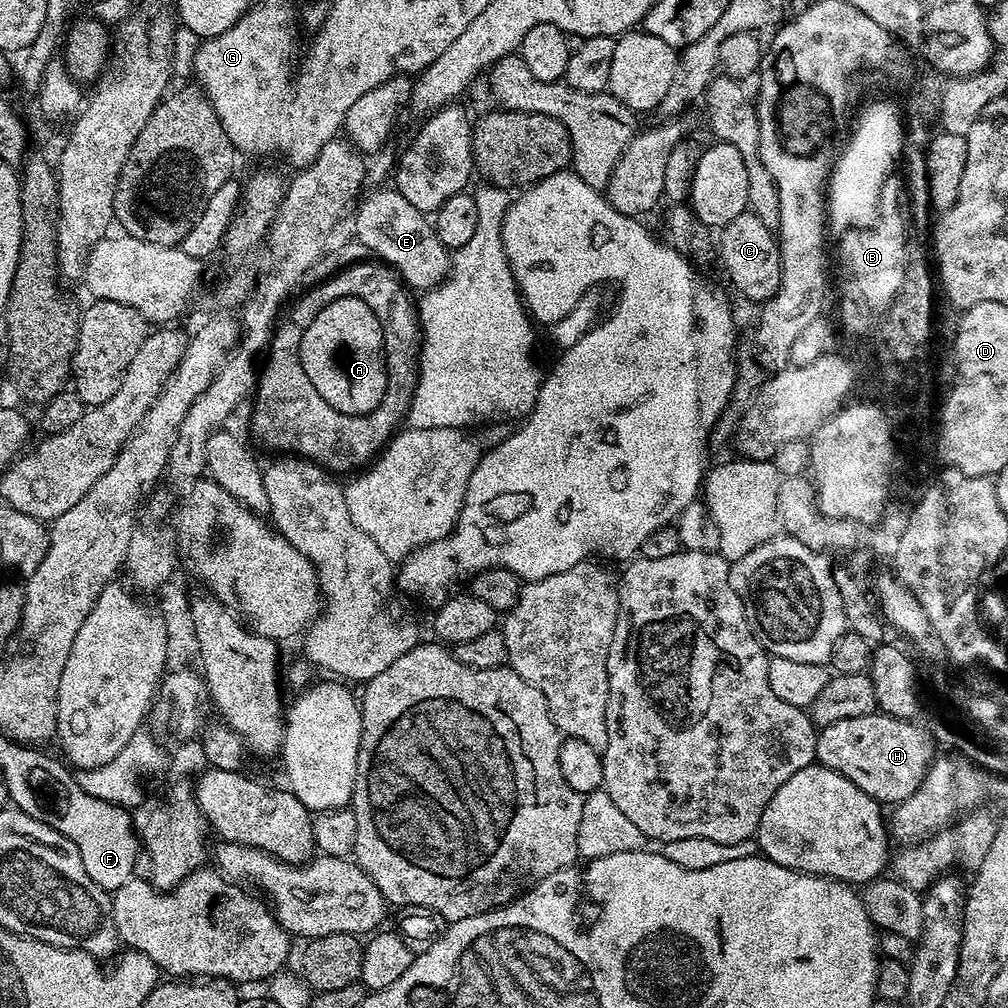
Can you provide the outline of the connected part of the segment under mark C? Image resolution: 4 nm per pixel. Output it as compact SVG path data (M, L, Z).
M752 211L738 214L734 222L730 222L719 233L718 236L718 256L724 263L724 268L728 271L728 280L745 296L748 300L753 300L756 306L762 306L778 290L780 279L782 278L782 266L780 265L780 245L773 229L768 228Z

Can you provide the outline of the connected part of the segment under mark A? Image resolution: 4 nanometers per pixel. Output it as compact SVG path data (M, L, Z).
M353 296L338 298L321 310L314 322L303 325L303 329L300 361L314 390L342 414L369 416L388 389L382 326L374 318L374 310Z

